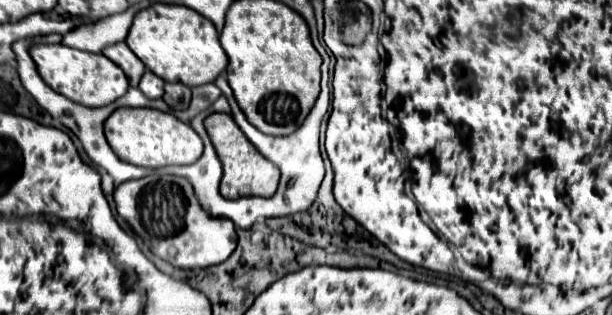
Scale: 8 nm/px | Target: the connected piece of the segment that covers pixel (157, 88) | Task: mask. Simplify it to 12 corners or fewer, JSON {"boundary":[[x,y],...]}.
{"boundary":[[144,72],[138,88],[148,98],[164,96],[164,80]]}

